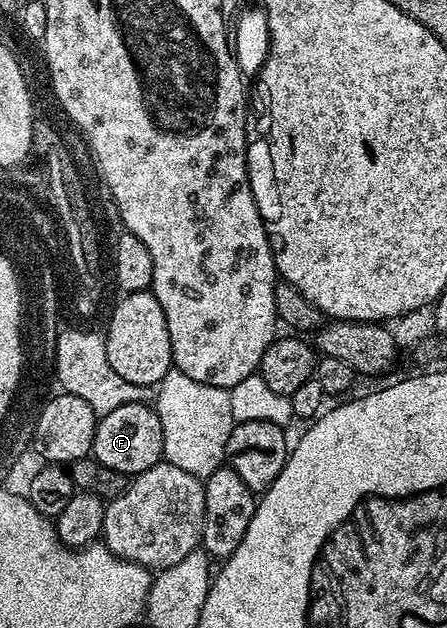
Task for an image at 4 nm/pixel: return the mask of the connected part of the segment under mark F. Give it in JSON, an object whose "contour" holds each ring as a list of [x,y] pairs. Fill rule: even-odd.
{"contour":[[[140,401],[123,403],[123,407],[115,407],[115,411],[100,414],[91,456],[93,460],[103,463],[103,467],[111,467],[111,471],[119,471],[126,475],[136,475],[162,464],[163,427],[160,426],[156,408],[152,404]]]}

